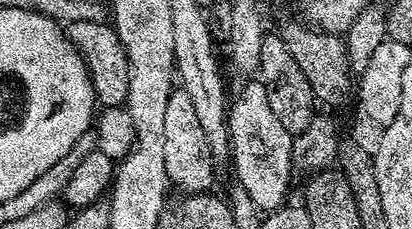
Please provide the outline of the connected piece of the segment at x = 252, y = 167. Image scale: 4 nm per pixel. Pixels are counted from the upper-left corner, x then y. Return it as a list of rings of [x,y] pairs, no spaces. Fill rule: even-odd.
[[[261,82],[250,84],[238,97],[233,97],[232,103],[228,108],[229,119],[229,141],[232,151],[232,163],[234,170],[238,174],[237,183],[242,185],[248,192],[252,202],[263,212],[273,212],[274,209],[283,207],[287,203],[286,195],[290,192],[290,172],[294,168],[292,162],[292,146],[294,136],[284,126],[280,126],[280,118],[272,114],[272,106],[268,106],[268,94],[266,87]]]

